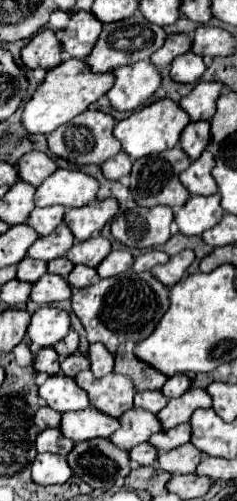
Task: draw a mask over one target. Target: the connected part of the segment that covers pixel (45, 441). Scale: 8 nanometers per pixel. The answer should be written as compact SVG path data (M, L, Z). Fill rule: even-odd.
M59 427L55 429L45 429L37 435L35 439L35 445L37 445L37 451L39 453L61 453L61 455L67 455L71 451L71 447L75 445L75 441L71 439L63 439L63 435L59 435Z

